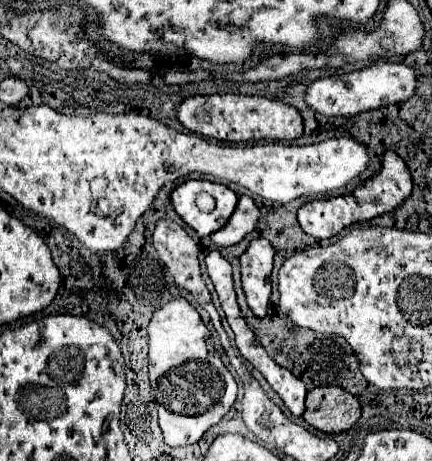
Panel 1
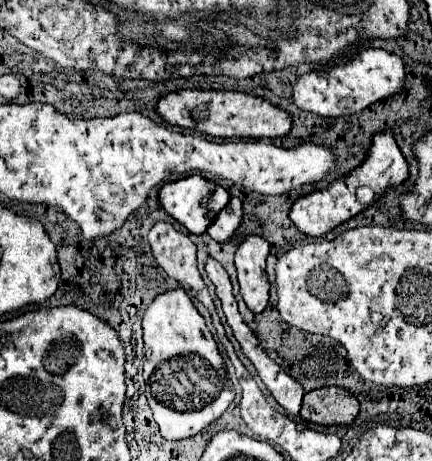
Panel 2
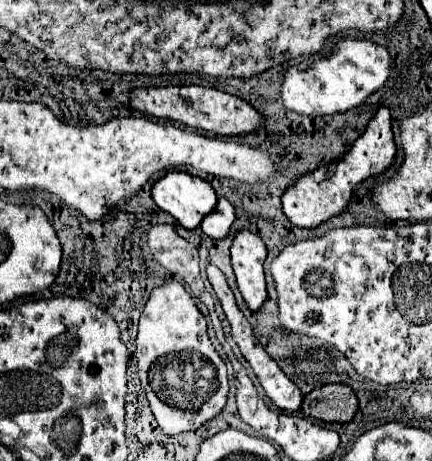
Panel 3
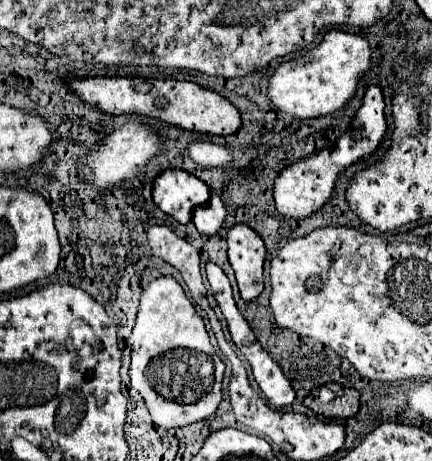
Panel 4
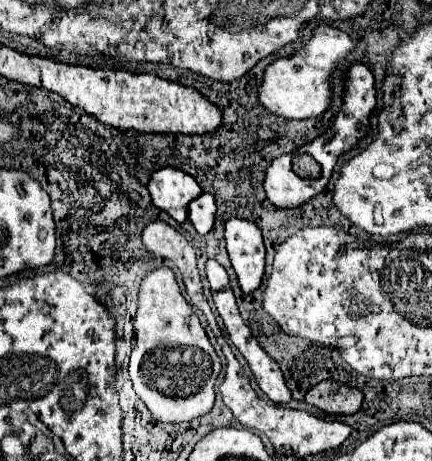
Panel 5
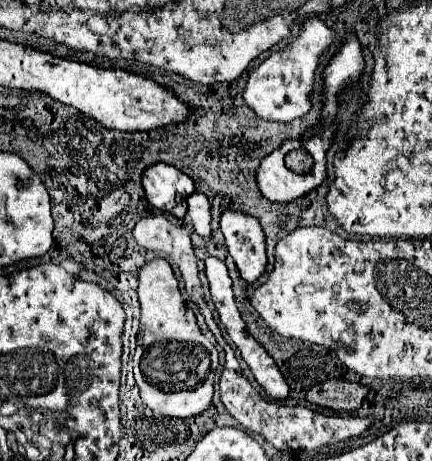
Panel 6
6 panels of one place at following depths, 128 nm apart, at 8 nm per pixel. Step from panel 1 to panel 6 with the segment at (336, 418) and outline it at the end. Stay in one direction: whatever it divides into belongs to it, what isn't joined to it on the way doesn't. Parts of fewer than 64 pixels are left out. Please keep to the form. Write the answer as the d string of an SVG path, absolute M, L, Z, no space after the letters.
M326 380L316 384L306 392L306 400L318 406L326 406L334 412L354 412L360 408L368 386L346 382L346 380Z

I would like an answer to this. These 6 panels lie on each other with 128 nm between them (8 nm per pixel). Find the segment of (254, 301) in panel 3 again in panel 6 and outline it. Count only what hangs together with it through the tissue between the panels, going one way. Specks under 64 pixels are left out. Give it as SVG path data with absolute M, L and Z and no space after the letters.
M224 210L220 218L220 230L240 276L246 282L260 278L266 268L266 238L258 218L244 212Z

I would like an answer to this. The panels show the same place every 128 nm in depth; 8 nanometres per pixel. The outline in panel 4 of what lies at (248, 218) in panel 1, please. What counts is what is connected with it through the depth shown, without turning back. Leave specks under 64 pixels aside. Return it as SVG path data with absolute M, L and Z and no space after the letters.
M212 194L208 204L198 206L192 214L192 222L196 220L196 230L200 234L216 234L226 218L226 208L218 194Z

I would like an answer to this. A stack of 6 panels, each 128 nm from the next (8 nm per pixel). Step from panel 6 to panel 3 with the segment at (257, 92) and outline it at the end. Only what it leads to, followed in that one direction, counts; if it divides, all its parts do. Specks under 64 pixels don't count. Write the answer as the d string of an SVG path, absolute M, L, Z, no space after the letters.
M342 38L342 40L338 40L338 44L330 56L324 56L324 58L312 62L306 70L298 70L296 66L288 68L284 82L280 86L280 96L282 96L284 106L292 112L308 114L308 116L326 116L326 114L346 112L350 108L360 106L372 92L376 92L380 86L384 86L388 76L390 76L390 54L384 46L378 46L370 40Z

